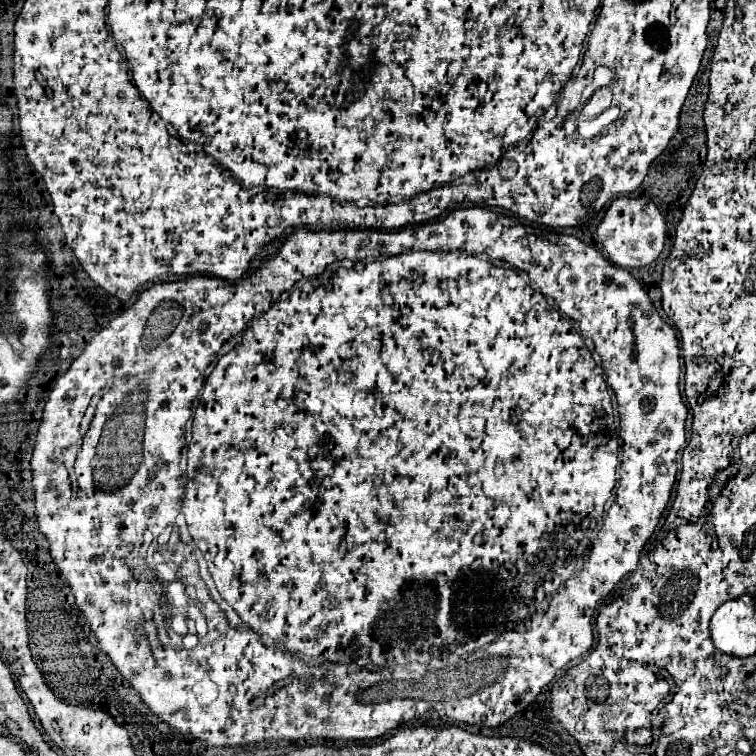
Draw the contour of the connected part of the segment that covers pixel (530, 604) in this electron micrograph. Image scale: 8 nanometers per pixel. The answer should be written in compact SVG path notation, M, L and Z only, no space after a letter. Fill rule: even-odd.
M464 208L464 210L456 210L456 212L450 212L450 214L448 214L448 216L446 216L446 218L444 218L444 220L440 220L440 222L428 222L428 224L420 224L420 226L412 226L412 228L404 228L404 230L396 230L396 232L376 232L376 230L334 230L334 232L332 232L332 231L327 231L327 230L306 230L306 228L302 228L302 230L296 230L296 232L294 232L294 234L292 234L292 236L290 236L290 238L288 238L288 240L286 240L286 244L284 244L284 246L282 246L282 248L280 248L280 252L278 252L278 254L276 254L276 256L274 256L274 258L270 258L270 260L266 260L266 262L264 262L264 266L262 266L262 270L258 270L258 272L254 272L254 274L252 274L252 276L246 276L246 278L242 278L242 280L238 280L238 282L226 282L226 280L220 280L220 278L212 278L212 276L192 276L192 278L188 278L188 280L178 280L178 282L168 282L168 284L154 284L154 286L152 286L152 288L148 288L148 290L144 290L144 292L142 292L142 294L140 294L140 296L138 296L138 300L136 300L136 302L134 302L134 304L132 304L132 308L126 308L126 310L122 310L122 312L120 312L120 316L116 316L116 318L114 318L114 320L112 320L112 322L110 322L110 324L108 324L108 326L106 326L106 328L104 328L104 330L100 330L100 332L98 332L98 336L94 336L94 338L92 338L92 340L90 340L90 342L88 342L88 346L86 346L86 350L84 350L84 352L82 352L82 354L80 354L80 356L78 356L78 358L76 358L76 360L74 360L74 362L72 362L72 366L70 366L70 368L68 368L68 372L66 372L66 374L64 374L64 376L60 376L60 378L58 378L58 380L56 380L56 384L54 384L54 388L52 388L52 392L50 392L50 400L48 400L48 402L46 402L46 408L44 408L44 416L42 416L42 422L40 422L40 430L38 430L38 436L36 436L36 446L34 446L34 454L32 454L32 462L30 462L30 464L32 464L32 472L34 472L34 480L32 480L32 486L34 486L34 492L36 492L36 514L38 514L38 524L40 524L40 532L42 532L42 534L44 534L44 536L46 536L46 538L48 538L48 542L50 542L50 554L52 554L52 558L54 558L54 562L56 562L56 566L58 566L58 570L60 570L60 572L62 572L62 576L64 576L64 578L66 578L66 580L68 580L68 584L70 584L70 588L72 588L72 594L74 594L74 598L76 598L76 606L78 606L78 608L80 608L80 610L82 610L82 614L84 614L84 616L86 616L86 620L88 620L88 622L90 622L90 628L92 628L92 632L94 632L94 634L96 634L96 638L98 638L98 646L100 646L100 648L102 648L102 650L104 650L104 652L106 652L106 654L108 654L108 658L110 658L110 660L112 660L112 662L114 662L114 666L116 666L116 668L118 668L118 670L120 670L120 672L122 672L122 676L124 676L124 678L126 678L126 680L128 680L128 682L130 682L130 686L132 686L132 688L134 688L134 690L136 690L136 692L138 692L138 694L140 694L140 696L142 696L142 700L144 700L144 702L146 702L146 706L148 706L148 708L150 708L150 710L152 710L152 712L154 712L154 714L156 714L156 716L160 716L160 718L162 718L162 720L164 720L164 722L166 722L166 724L168 724L168 726L172 726L172 728L178 728L178 730L180 730L180 732L182 732L182 734L188 734L188 736L194 736L194 738L198 738L198 740L202 740L202 742L206 742L206 744L212 744L212 746L230 746L230 744L250 744L250 742L260 742L260 740L300 740L300 738L324 738L324 740L374 740L374 738L380 738L380 736L384 736L384 734L386 734L386 732L390 732L390 730L394 730L394 728L398 728L398 726L404 726L404 724L424 724L424 722L430 722L430 724L474 724L474 726L488 726L488 728L496 728L496 726L500 726L500 724L504 724L504 722L506 722L506 720L510 720L510 718L512 718L512 716L514 716L514 714L516 714L516 712L520 712L520 710L522 710L522 708L526 708L526 706L528 706L528 704L530 704L530 702L532 702L532 700L534 700L534 698L536 698L536 696L538 696L538 692L542 692L542 688L544 688L544 686L546 686L546 684L548 684L548 682L550 682L550 680L552 680L552 678L554 678L554 676L556 676L556 672L558 672L558 670L562 670L562 668L564 668L564 666L568 666L568 664L572 664L572 662L578 662L578 658L582 658L582 656L584 656L584 654L586 654L586 652L588 652L588 650L590 650L590 648L592 648L592 642L594 642L594 636L592 636L592 624L590 624L590 618L592 618L592 614L594 614L594 608L596 608L596 604L598 604L598 602L600 602L600 600L602 600L602 598L604 598L604 596L606 596L606 594L608 594L608 592L610 592L610 590L612 590L612 588L614 588L614 586L616 586L616 584L618 584L618 582L620 582L620 578L622 578L622 576L624 576L624 574L630 574L630 572L634 572L634 570L636 570L636 566L638 566L638 558L640 558L640 552L642 552L642 548L644 548L644 544L646 544L646 540L648 540L648 536L650 536L650 534L652 534L652 532L654 532L654 528L656 528L656 526L658 526L658 520L660 520L660 516L662 516L662 510L664 510L664 508L666 508L666 504L668 504L668 500L670 500L670 490L672 490L672 486L674 486L674 484L675 484L675 481L676 481L676 478L677 478L677 474L678 474L678 469L677 469L677 464L676 464L676 457L677 457L677 456L678 456L678 450L680 450L680 448L682 448L682 446L684 446L684 442L686 442L686 438L684 438L684 436L686 436L686 432L684 432L684 426L686 426L686 420L687 420L687 416L688 416L688 407L687 407L687 406L686 406L686 404L685 404L685 403L684 403L684 402L683 402L683 400L682 400L682 396L680 396L680 388L678 388L678 380L680 380L680 348L678 348L678 340L676 340L676 332L674 332L674 328L672 328L672 326L668 326L668 324L666 324L666 322L664 322L664 320L662 320L662 318L660 318L660 314L658 314L658 310L656 310L656 308L654 308L654 306L652 306L652 302L650 302L650 298L648 298L648 293L647 293L647 292L646 292L646 289L645 289L645 288L644 288L644 287L643 287L643 286L642 286L642 285L641 285L641 284L638 284L638 280L636 280L636 278L634 278L634 276L632 276L632 274L630 274L630 272L628 272L628 270L624 270L624 268L618 268L618 266L616 266L616 264L612 264L612 262L608 262L608 260L606 260L606 258L604 258L604 256L602 256L602 254L600 254L600 252L598 252L598 250L596 250L596 248L592 248L592 246L586 246L586 244L584 244L584 242L580 242L580 240L578 240L578 238L574 238L574 236L564 236L564 234L562 234L562 236L558 236L558 242L548 242L548 240L546 240L546 238L538 238L538 236L534 236L534 234L530 234L530 232L528 232L528 230L526 230L526 226L524 226L524 224L514 224L514 226L504 226L504 224L502 224L502 222L500 222L500 216L498 216L498 214L496 214L496 212L494 212L494 210L490 210L490 212L488 212L488 208ZM480 254L484 254L484 256L486 256L486 258L490 258L490 260L498 260L498 262L506 262L506 264L508 264L508 266L512 266L512 268L516 268L516 270L522 270L522 272L526 272L526 274L528 274L528 276L530 276L530 280L532 280L532 282L534 282L534 284L536 284L536 286L538 286L538 288L540 288L540 292L542 292L542 294L544 294L544 296L542 296L542 294L540 294L540 292L534 292L534 290L532 290L532 288L530 288L530 286L528 286L528 284L526 284L526 282L524 282L524 280L522 280L522 276L520 276L520 274L516 274L516 272L514 272L514 270L510 270L510 268L496 268L496 266L492 266L492 264L490 264L490 262L486 262L486 260L482 260L482 258L478 258L478 256L480 256ZM342 260L352 260L352 262L358 262L358 264L354 264L354 266L352 266L352 268L336 268L336 270L332 270L332 272L324 272L324 270L326 270L326 268L328 268L328 266L330 266L330 264L332 264L332 263L334 263L334 262L342 262ZM316 274L320 274L320 276L318 276L318 278L312 278L312 280L318 280L318 286L316 286L316 288L312 288L312 290L314 290L314 292L306 292L306 286L308 286L308 282L310 282L310 284L312 284L312 280L306 280L306 282L304 282L304 284L302 284L302 286L300 286L300 288L294 288L294 290L292 290L292 292L290 292L290 296L288 296L288 298L286 298L286 300L278 300L278 302L276 302L276 298L280 298L280 294L282 294L282 292L286 292L286 290L290 290L290 288L292 288L292 286L294 286L294 282L296 282L296 280L302 280L302 278L310 278L310 276L316 276ZM384 286L388 286L388 290L390 290L390 292L392 292L392 306L388 306L388 304L384 304L384 296L382 296L382 294L384 294ZM546 296L550 296L550 298L552 298L552 300L554 300L554 302L556 302L556 308L558 308L558 310L560 310L560 312L564 312L564 314L566 314L566 316L568 316L568 318L572 318L572 322L576 322L576 324L578 324L578 330L580 330L580 334L584 334L584 338L590 338L590 340L592 340L592 342L594 342L594 351L595 351L595 353L596 353L596 354L600 354L600 358L601 358L601 360L602 360L602 363L601 363L601 365L602 365L602 364L603 364L603 362L604 362L604 370L602 370L602 368L600 368L600 366L598 366L598 364L596 364L596 362L594 362L594 360L592 360L592 356L590 356L590 350L588 350L588 348L586 348L586 346L584 346L584 340L582 340L582 336L580 336L580 334L578 334L578 330L576 330L576 328L574 328L574 326L572 326L572 322L570 322L570 320L568 320L568 318L562 318L562 316L560 316L560 312L558 312L558 310L556 310L556 308L554 308L554 306L552 306L552 304L550 304L550 302L548 302L548 298L546 298ZM248 322L252 322L252 326L250 326L250 328L248 328L248 330L246 330L246 332L244 332L244 338L242 338L242 342L240 342L240 344L238 344L238 346L236 346L236 348L234 348L234 350L230 350L230 352L228 352L228 354L226 354L226 356L222 356L222 358L220 358L220 360L218 360L218 364L216 364L216 368L214 368L214 372L212 372L212 374L210 374L210 378L208 378L208 380L206 380L206 384L204 384L204 392L202 392L202 400L200 400L200 404L198 404L198 408L196 408L196 412L194 412L194 424L192 424L192 442L190 442L190 446L188 446L188 470L186 470L186 476L184 476L184 470L182 470L182 468L180 468L180 460L182 460L182 448L184 448L184 444L186 444L186 434L184 434L184 430L186 430L186 422L188 422L188 420L190 420L190 418L192 418L192 402L194 402L194 400L198 400L198 394L200 394L200 390L202 390L202 382L204 382L204 378L206 378L206 368L208 368L208 366L210 366L210 364L212 364L212 362L214 362L214 358L216 358L216 356L218 356L218 350L220 350L220 348L222 348L222 346L224 346L224 344L226 344L226 342L228 342L228 340L230 340L230 338L234 338L234 336L236 336L236 334L240 334L240 332L242 332L242 330L244 330L244 326L248 326ZM602 372L605 372L605 376L606 376L606 377L607 377L607 379L606 379L606 382L607 382L607 384L608 384L608 386L609 386L609 388L610 388L610 389L611 389L611 390L612 390L612 391L614 391L614 394L615 394L615 396L616 396L616 402L618 402L618 414L620 414L620 441L621 441L621 442L620 442L620 444L622 444L622 445L621 445L621 450L620 450L620 451L621 451L621 452L620 452L620 456L619 456L619 458L620 458L620 461L621 461L621 463L620 463L620 462L619 462L619 460L618 460L618 436L616 436L616 430L614 430L614 418L612 418L612 402L610 402L610 394L608 394L608 386L606 386L606 382L604 382L604 378L602 378ZM612 488L614 488L614 490L613 490L613 493L616 493L616 500L614 500L614 504L612 504L612 506L610 506L610 510L608 510L608 512L606 512L606 514L604 514L604 504L606 504L606 500L608 500L608 498L610 498L610 496L612 496ZM600 520L604 520L604 526L602 526L602 528L600 528L600 534L598 534L598 536L594 536L594 538L592 538L592 530L594 530L594 528L596 528L596 526L598 526L598 522L600 522ZM416 614L420 614L420 618L424 618L424 620L426 620L426 622L424 622L424 624L422 624L422 626L412 626L412 642L408 642L408 638L400 638L400 634L404 634L404 630L408 630L408 618L416 618ZM364 654L366 654L366 662L372 662L372 664L374 664L374 666L360 666L360 664L356 664L356 662L354 662L354 664L352 664L352 662L340 662L340 660L352 660L352 658L356 658L356 656L364 656Z

